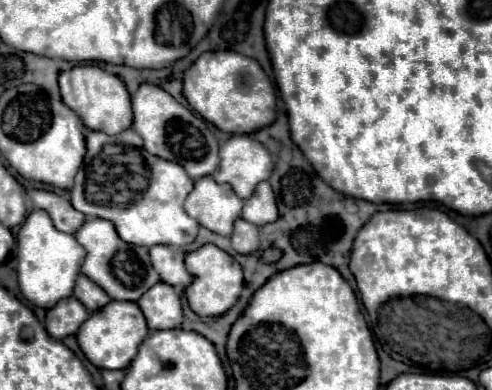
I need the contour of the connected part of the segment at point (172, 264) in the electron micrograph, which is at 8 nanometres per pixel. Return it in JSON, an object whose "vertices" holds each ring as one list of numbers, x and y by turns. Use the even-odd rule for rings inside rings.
{"vertices":[[154,245,150,247,152,265,156,265,156,271,160,273,160,279,172,287,186,287,190,285,190,275,184,265,184,255,174,251,170,245]]}

